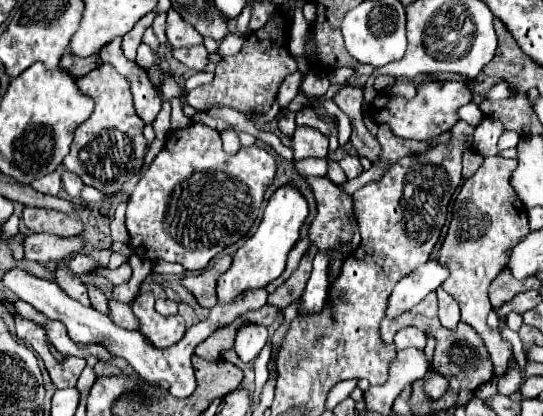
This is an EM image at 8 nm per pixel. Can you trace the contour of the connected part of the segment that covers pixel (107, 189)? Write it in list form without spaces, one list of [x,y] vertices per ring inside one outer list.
[[[98,65],[88,75],[78,79],[78,87],[94,97],[94,113],[76,129],[70,153],[64,157],[64,167],[80,179],[104,193],[116,193],[124,181],[140,173],[148,141],[142,135],[144,121],[138,117],[130,83],[112,65]]]

